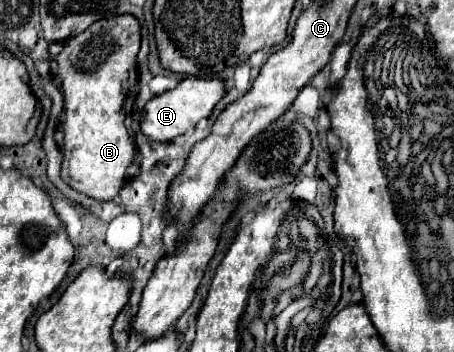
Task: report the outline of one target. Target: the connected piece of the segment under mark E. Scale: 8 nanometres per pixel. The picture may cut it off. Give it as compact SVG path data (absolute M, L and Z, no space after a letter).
M186 77L174 89L156 95L144 105L144 117L140 123L140 131L148 137L148 141L172 141L178 135L194 129L200 119L210 117L214 105L224 95L224 81L220 79L202 79L202 77Z

